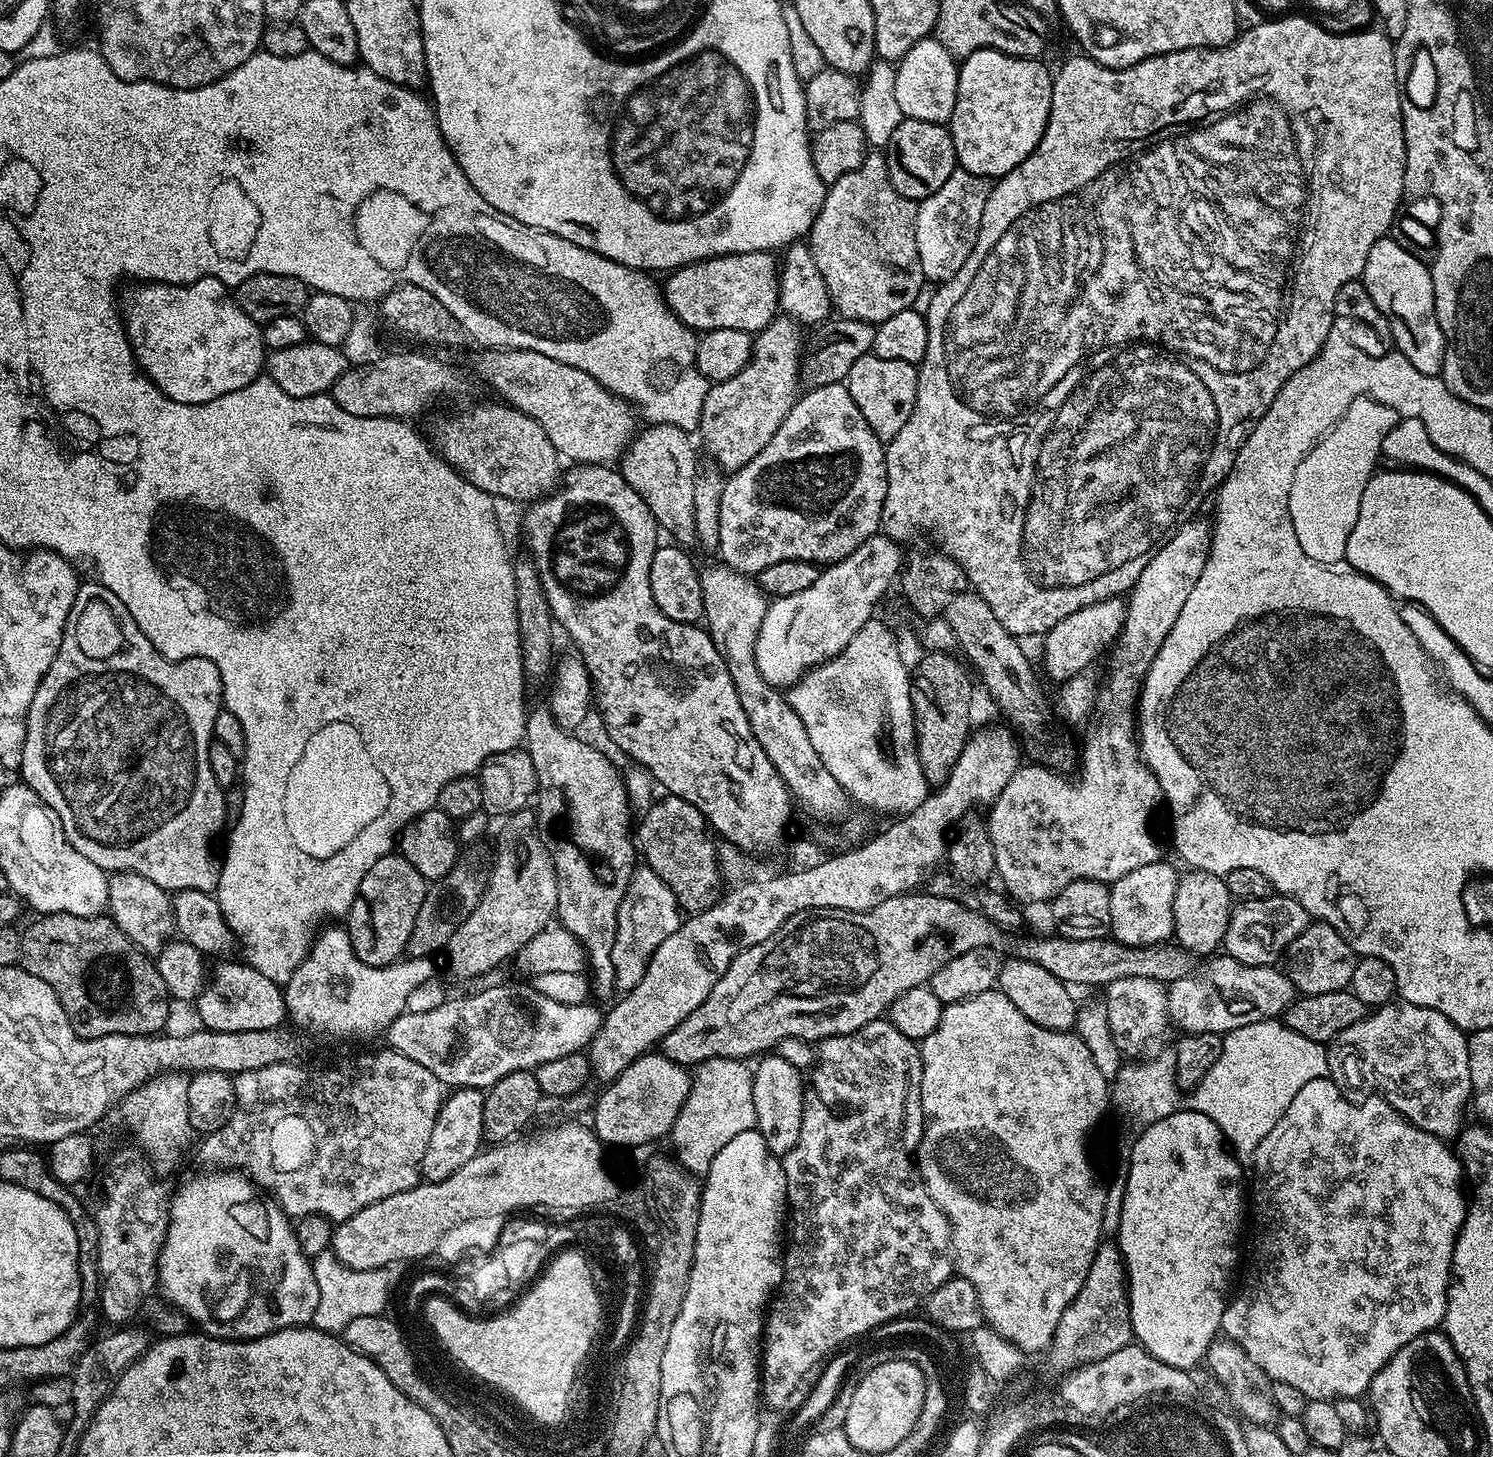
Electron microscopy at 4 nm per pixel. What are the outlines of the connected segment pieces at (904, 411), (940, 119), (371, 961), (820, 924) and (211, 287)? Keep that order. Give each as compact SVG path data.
M871 354L858 358L854 366L850 366L846 381L850 390L850 398L854 398L854 406L862 410L862 418L866 418L866 426L874 430L881 442L887 442L906 426L906 418L916 405L916 394L922 387L922 381L916 377L917 365L910 362L898 362L894 358L878 358Z
M936 37L916 42L896 64L894 93L903 117L943 125L949 123L957 101L958 72L956 58Z
M399 854L378 858L378 862L366 870L359 903L354 908L360 920L349 919L346 924L354 954L358 954L366 966L386 968L405 955L410 930L414 930L414 918L418 918L418 909L422 907L422 898L426 898L428 885L429 881L424 880L422 874L418 874L418 870L414 870L414 866L410 866L410 862Z
M913 890L904 893L903 896L886 898L886 902L878 902L878 906L874 906L865 912L847 912L837 908L810 908L806 912L799 912L791 916L777 932L770 934L770 938L766 938L766 942L758 942L758 946L750 946L750 950L742 950L742 954L738 954L738 958L734 958L734 962L730 962L726 974L722 974L722 978L718 978L718 982L712 987L710 994L706 994L706 1002L702 1002L702 1006L698 1006L698 1010L693 1010L686 1018L682 1018L682 1022L678 1022L678 1026L674 1026L674 1030L670 1030L670 1034L666 1034L666 1038L660 1041L658 1048L666 1058L670 1058L676 1064L695 1066L703 1062L703 1060L709 1060L715 1056L730 1058L731 1060L744 1060L749 1058L748 1056L756 1055L756 1057L759 1057L761 1054L775 1049L784 1039L819 1042L831 1036L845 1036L870 1022L881 1019L887 1013L888 1007L898 997L906 994L906 990L914 990L927 985L931 981L933 974L942 966L946 966L946 962L958 958L958 954L985 950L984 948L993 948L996 952L1008 948L1007 955L1009 957L1034 962L1038 966L1042 966L1042 970L1050 970L1050 974L1054 974L1054 978L1058 978L1066 985L1077 986L1076 984L1081 984L1084 988L1097 988L1097 990L1103 990L1108 987L1110 982L1126 977L1150 978L1152 981L1169 984L1177 981L1178 978L1191 975L1194 970L1194 967L1192 968L1193 955L1187 949L1172 942L1131 948L1128 944L1118 943L1114 938L1072 940L1066 934L1060 934L1060 936L1044 936L1039 940L1036 936L1024 935L1009 935L1009 933L1003 932L994 922L987 920L982 914L978 914L974 909L960 903L959 899L951 896L933 896L924 890Z
M207 276L192 284L154 284L132 286L128 297L122 300L124 331L132 344L132 353L143 373L174 402L205 404L222 394L230 394L250 386L266 368L266 349L261 325L255 324L236 305L229 285L218 278Z

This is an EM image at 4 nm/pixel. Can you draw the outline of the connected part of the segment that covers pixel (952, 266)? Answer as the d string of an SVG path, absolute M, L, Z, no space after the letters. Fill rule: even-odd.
M957 168L934 194L919 201L916 207L915 241L919 265L925 279L932 284L948 281L962 268L977 240L982 211L991 192L987 177Z

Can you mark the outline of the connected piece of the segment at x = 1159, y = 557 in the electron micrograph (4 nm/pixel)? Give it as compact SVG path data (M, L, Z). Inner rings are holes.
M1190 519L1176 531L1174 538L1170 538L1170 542L1166 542L1166 546L1162 546L1162 550L1158 550L1150 562L1146 562L1142 574L1138 574L1136 583L1127 593L1124 625L1110 648L1112 669L1104 684L1102 680L1096 694L1096 725L1088 732L1084 752L1082 748L1082 763L1078 768L1081 780L1072 781L1071 775L1040 762L1025 763L1014 774L1014 778L1006 782L1006 790L1002 790L1002 794L998 794L996 801L987 809L988 833L996 848L995 875L998 880L1000 876L1004 883L1003 891L1013 901L1050 902L1075 880L1101 880L1111 885L1118 878L1130 874L1130 870L1138 870L1138 866L1165 859L1164 848L1159 838L1152 833L1152 815L1159 804L1161 807L1164 791L1160 789L1158 778L1141 757L1138 732L1134 725L1138 720L1138 701L1144 675L1162 642L1174 628L1174 622L1178 622L1178 614L1182 614L1182 606L1186 606L1186 598L1190 598L1194 582L1202 578L1202 570L1208 561L1212 524L1200 519Z

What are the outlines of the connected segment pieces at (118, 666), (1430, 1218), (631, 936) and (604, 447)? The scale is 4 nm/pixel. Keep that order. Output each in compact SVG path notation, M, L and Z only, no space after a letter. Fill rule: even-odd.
M99 582L81 583L74 598L74 606L66 618L66 626L62 634L62 646L58 646L58 654L54 654L54 662L50 662L50 670L42 678L38 690L34 694L34 702L30 702L28 721L26 722L26 750L22 750L22 766L19 775L23 783L38 794L38 798L62 822L62 830L69 844L78 850L78 854L86 854L94 866L98 866L106 874L114 872L133 872L142 874L142 878L150 878L154 886L171 894L182 890L202 890L215 893L216 883L220 877L220 864L212 857L212 839L216 831L224 824L225 789L214 778L214 770L210 770L208 748L214 739L214 718L222 711L224 703L224 687L218 674L218 666L210 662L210 658L186 658L185 660L168 660L161 652L154 650L150 638L138 630L138 622L130 618L126 606L122 606L122 598L114 594L105 584Z
M1325 1078L1314 1082L1306 1082L1306 1086L1302 1086L1302 1090L1298 1090L1298 1094L1294 1094L1294 1102L1290 1102L1290 1106L1286 1106L1286 1114L1282 1114L1282 1118L1278 1118L1278 1126L1274 1126L1274 1130L1270 1130L1270 1134L1266 1134L1266 1138L1262 1138L1262 1142L1258 1142L1258 1150L1253 1154L1250 1164L1251 1167L1256 1167L1256 1177L1253 1180L1251 1177L1250 1180L1250 1212L1251 1215L1252 1212L1256 1215L1256 1237L1252 1240L1252 1265L1248 1268L1248 1277L1244 1280L1244 1289L1237 1296L1235 1293L1225 1303L1222 1322L1220 1323L1223 1335L1237 1343L1251 1361L1256 1362L1262 1368L1269 1380L1277 1384L1294 1386L1294 1390L1302 1390L1302 1394L1308 1397L1309 1400L1331 1400L1335 1402L1351 1396L1363 1397L1372 1385L1374 1374L1378 1374L1378 1370L1382 1370L1382 1366L1386 1366L1388 1359L1394 1354L1398 1354L1398 1350L1402 1346L1406 1346L1406 1342L1414 1342L1414 1338L1439 1329L1444 1323L1446 1302L1448 1301L1448 1285L1452 1283L1454 1246L1464 1225L1464 1219L1468 1216L1469 1197L1466 1195L1466 1177L1460 1157L1445 1141L1439 1140L1434 1134L1430 1134L1418 1126L1414 1126L1402 1113L1391 1108L1385 1100L1368 1098L1363 1102L1350 1101L1340 1093L1340 1087L1332 1079Z
M645 864L637 865L627 884L622 903L618 908L611 965L614 966L615 984L619 991L633 989L642 980L648 960L662 942L674 934L682 923L682 909L673 891Z
M486 348L479 354L477 374L500 395L497 397L503 403L534 418L565 461L608 466L623 456L637 431L637 413L633 405L606 390L606 386L590 378L586 370L521 348Z

